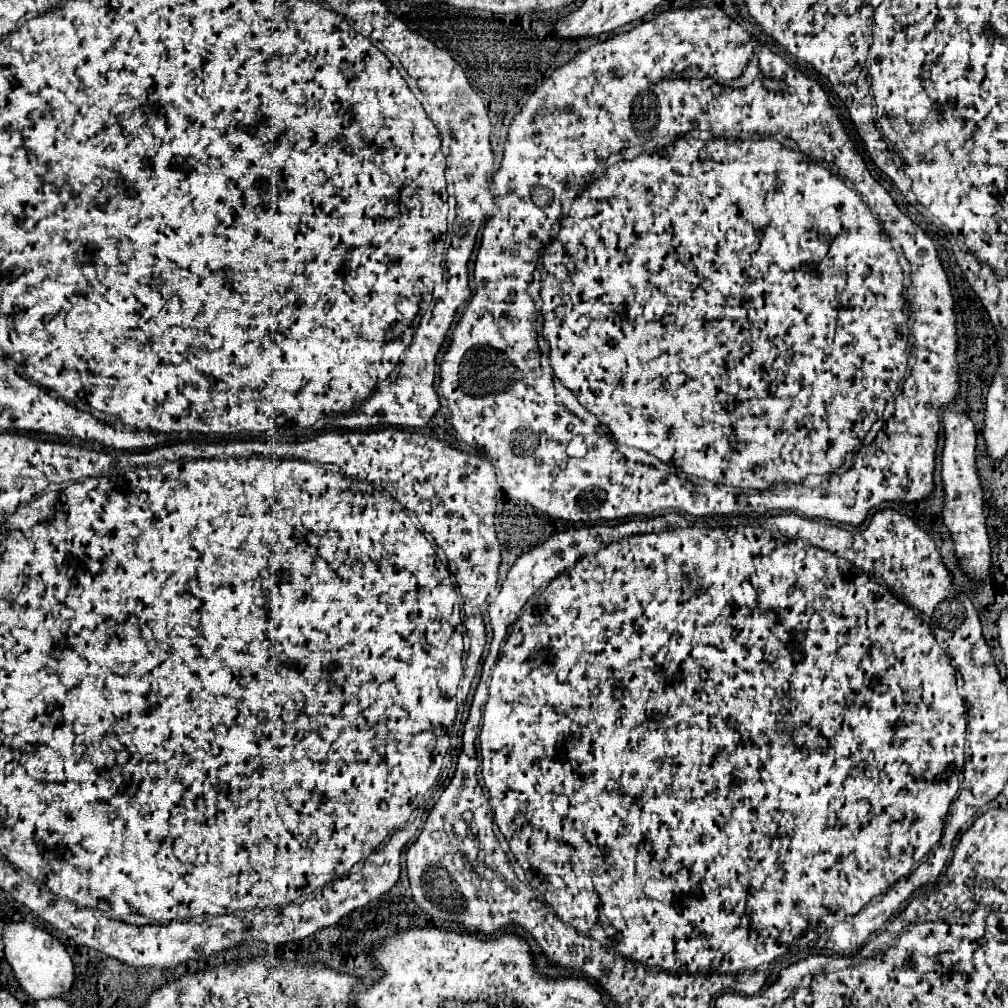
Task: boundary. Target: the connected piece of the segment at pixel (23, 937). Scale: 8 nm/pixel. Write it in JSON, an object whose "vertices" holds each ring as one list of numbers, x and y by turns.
{"vertices":[[7,923,3,929,3,953,7,963,11,965,15,979,23,987,23,991,33,999,49,999,57,997,71,989,75,973,73,963,65,947,51,937,47,931,31,925,31,923]]}

